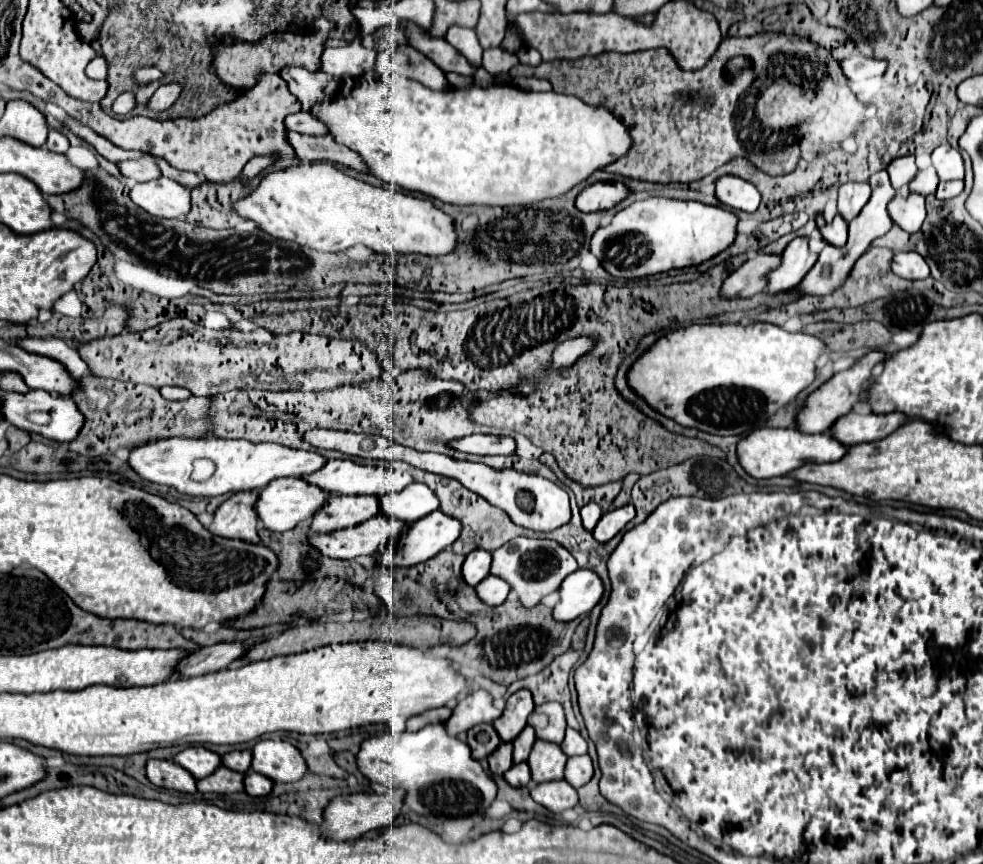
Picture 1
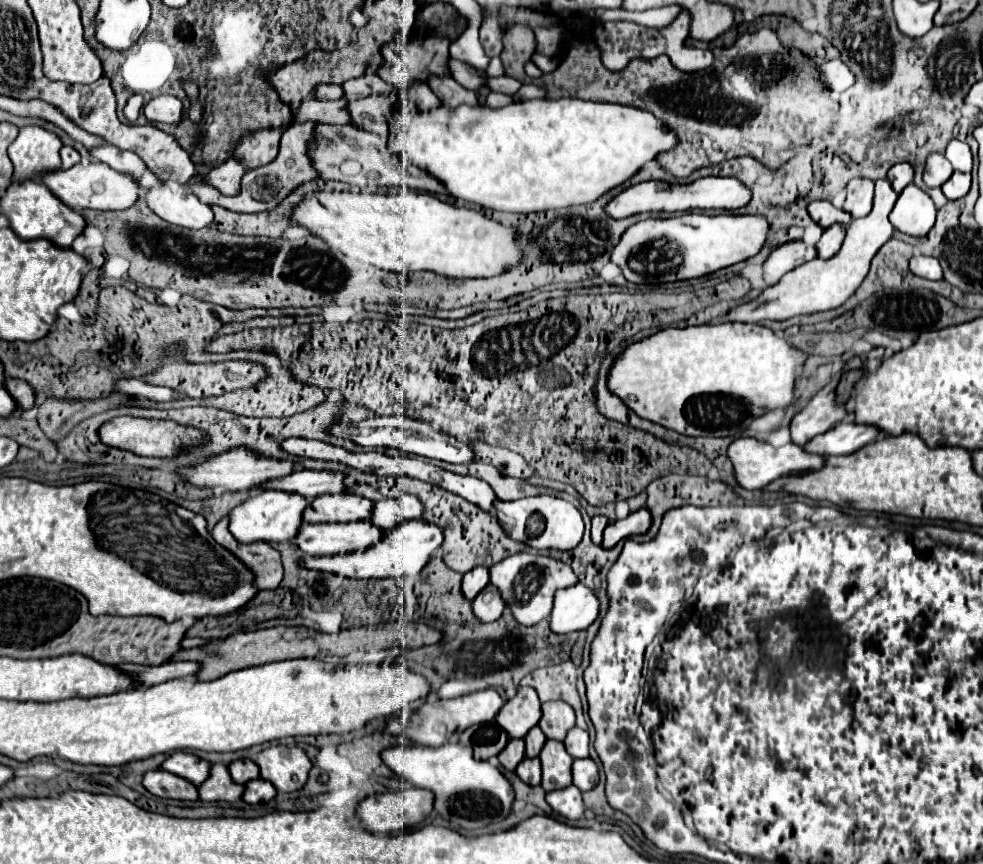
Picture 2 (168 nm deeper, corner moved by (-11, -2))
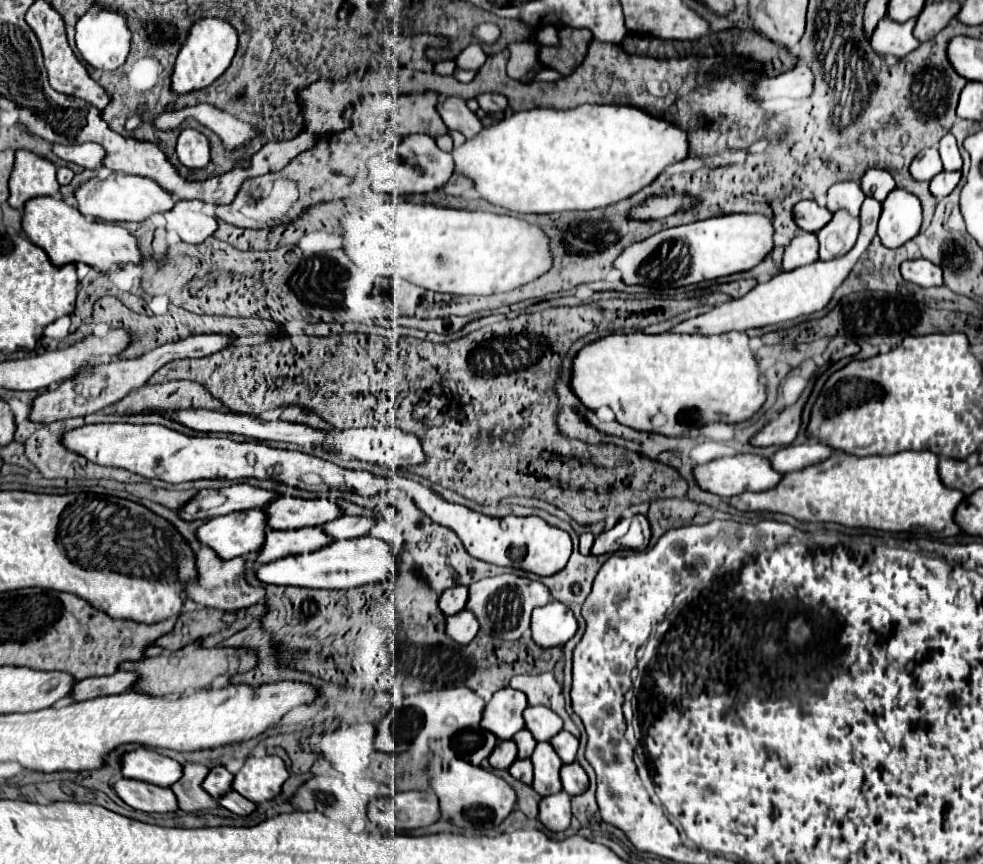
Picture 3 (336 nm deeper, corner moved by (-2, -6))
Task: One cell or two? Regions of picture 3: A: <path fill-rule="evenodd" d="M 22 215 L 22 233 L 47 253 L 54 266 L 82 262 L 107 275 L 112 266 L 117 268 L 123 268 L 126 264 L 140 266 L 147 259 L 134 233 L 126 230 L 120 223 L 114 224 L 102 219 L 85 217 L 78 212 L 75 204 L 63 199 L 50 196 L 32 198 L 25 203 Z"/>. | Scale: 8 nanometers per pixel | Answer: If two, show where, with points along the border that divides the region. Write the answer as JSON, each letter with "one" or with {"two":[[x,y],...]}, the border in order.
{"A":"one"}

